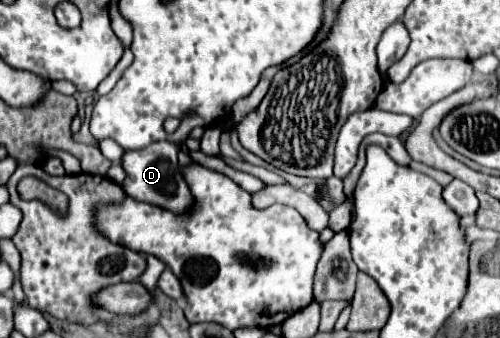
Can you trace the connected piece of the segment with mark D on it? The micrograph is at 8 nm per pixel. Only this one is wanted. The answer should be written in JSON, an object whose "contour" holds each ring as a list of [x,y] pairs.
{"contour":[[[156,141],[144,149],[124,151],[122,169],[126,173],[122,189],[134,199],[154,203],[158,207],[166,207],[168,211],[174,211],[174,213],[184,213],[192,207],[190,189],[186,187],[186,181],[182,179],[182,175],[178,173],[176,153],[168,149],[168,141]]]}

